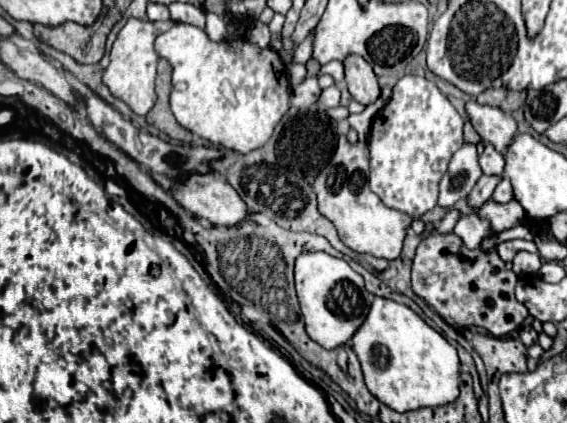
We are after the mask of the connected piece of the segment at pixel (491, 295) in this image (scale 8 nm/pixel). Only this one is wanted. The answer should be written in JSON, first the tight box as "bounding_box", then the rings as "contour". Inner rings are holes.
{"bounding_box":[411,230,529,338],"contour":[[[433,230],[421,240],[413,258],[411,282],[413,292],[455,330],[477,326],[501,338],[517,330],[529,316],[527,308],[515,300],[517,274],[505,268],[497,250],[469,250],[453,232],[439,234]]]}

